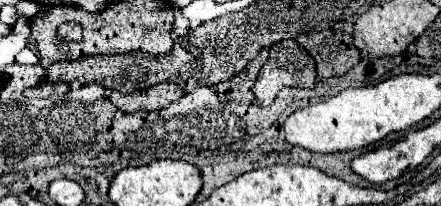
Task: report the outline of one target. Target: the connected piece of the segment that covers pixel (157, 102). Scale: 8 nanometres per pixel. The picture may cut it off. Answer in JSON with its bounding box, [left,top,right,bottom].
[111,82,183,114]

